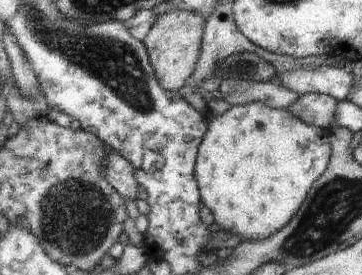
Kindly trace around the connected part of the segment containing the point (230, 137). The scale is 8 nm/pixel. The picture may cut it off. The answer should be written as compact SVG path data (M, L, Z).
M252 102L246 105L231 106L228 111L210 117L209 131L206 132L205 139L202 140L202 145L199 149L199 156L197 159L197 180L203 205L209 209L213 215L213 221L226 233L235 235L239 242L242 241L260 241L272 236L277 231L285 228L286 225L293 220L293 217L300 211L302 204L305 203L309 196L310 190L314 183L324 175L324 172L329 168L330 162L333 159L333 142L331 141L331 129L317 128L312 123L306 122L303 118L294 117L288 108L276 109L266 105L262 102Z

